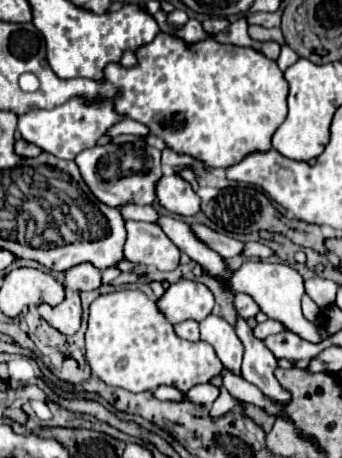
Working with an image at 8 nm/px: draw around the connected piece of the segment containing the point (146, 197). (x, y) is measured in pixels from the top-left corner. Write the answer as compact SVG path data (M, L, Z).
M141 142L127 144L105 144L83 150L75 164L81 170L81 176L95 198L111 208L121 208L125 204L153 206L155 204L155 182L163 176L161 170L161 150L145 146Z

